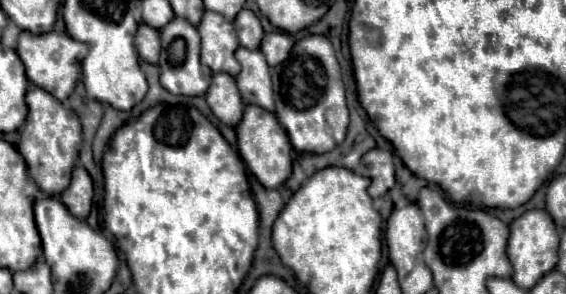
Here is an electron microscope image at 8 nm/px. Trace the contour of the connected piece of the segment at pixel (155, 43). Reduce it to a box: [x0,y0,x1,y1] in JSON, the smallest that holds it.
[135,24,161,64]

